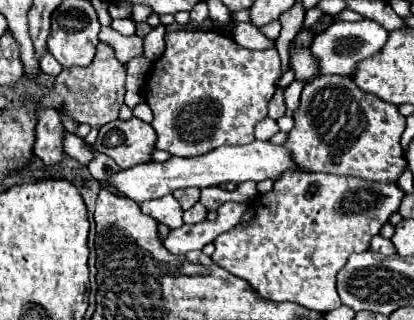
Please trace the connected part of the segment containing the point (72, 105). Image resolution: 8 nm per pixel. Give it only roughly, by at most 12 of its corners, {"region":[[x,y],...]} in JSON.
{"region":[[99,42],[63,70],[41,104],[101,128],[119,118],[125,64]]}

